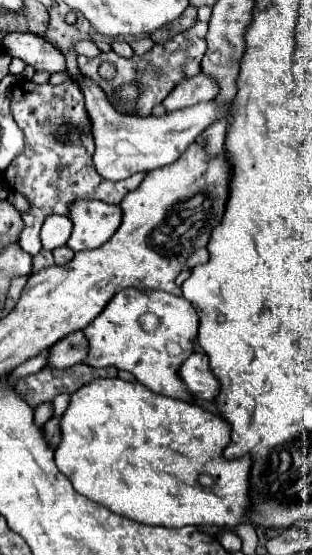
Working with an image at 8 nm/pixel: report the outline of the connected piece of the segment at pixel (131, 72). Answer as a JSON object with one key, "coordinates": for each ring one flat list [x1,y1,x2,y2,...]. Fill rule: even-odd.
{"coordinates":[[196,23,194,27,190,27,188,31,184,33,178,33,174,39,166,41,166,43,158,43,154,45,148,53,144,55,134,55,130,59,124,59,120,55,116,55,114,51,108,51,108,53,100,53,98,57,94,59,88,59,88,57,78,57,78,67,84,75,90,75,90,79,94,79,100,89,106,93,106,95,112,95,112,91,116,87,120,87,122,83,138,83,140,85,140,99,138,99,138,105,136,105,136,115,150,115,152,113,152,107,160,105,168,93,184,79,184,77,192,77,200,71,200,61,204,57,204,51,206,51,206,31,208,31,208,25,206,23],[100,63,112,63,114,69,116,69,116,75,110,79,110,81,104,81,100,75,98,75,98,67]]}

